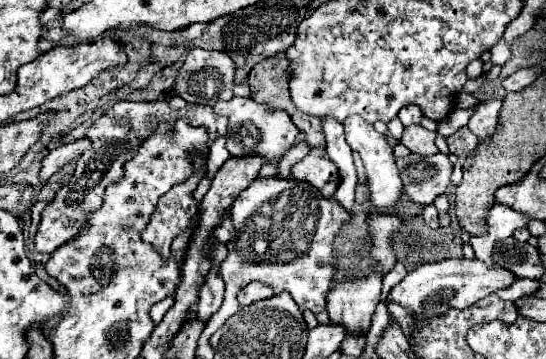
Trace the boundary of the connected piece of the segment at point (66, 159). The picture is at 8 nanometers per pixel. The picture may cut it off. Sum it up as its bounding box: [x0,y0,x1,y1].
[41,138,89,182]

